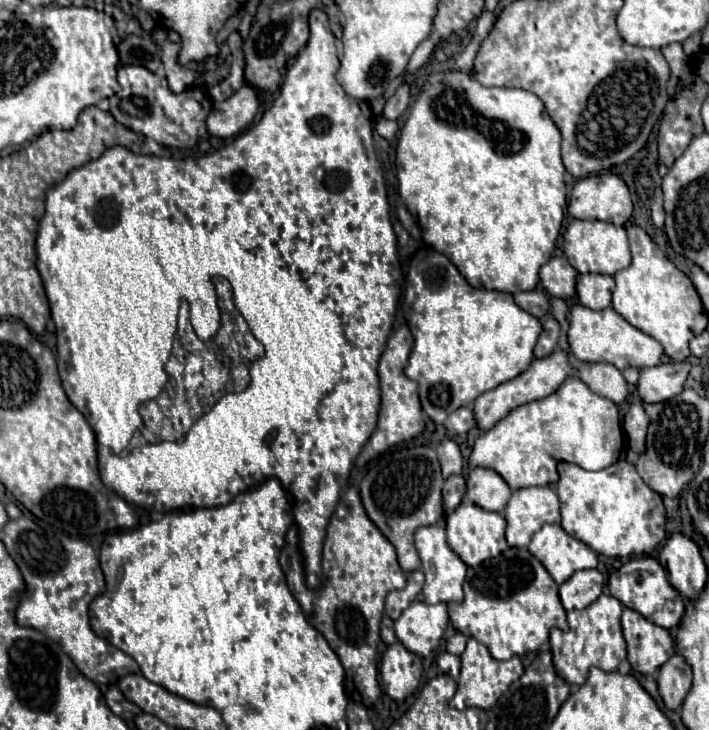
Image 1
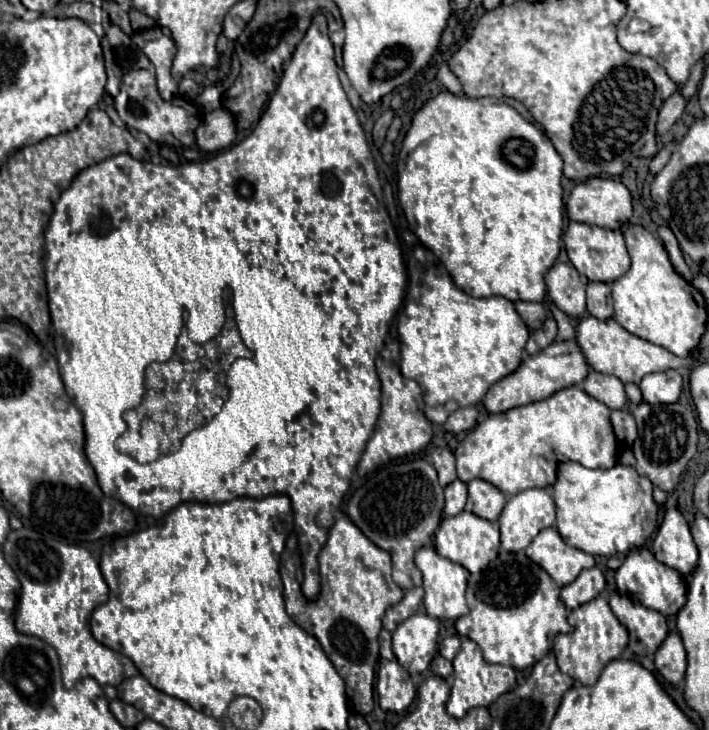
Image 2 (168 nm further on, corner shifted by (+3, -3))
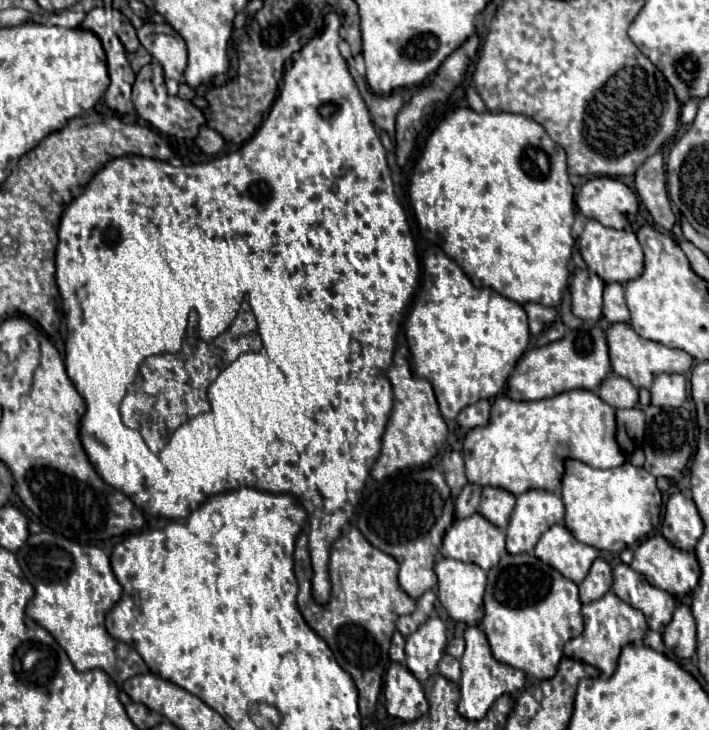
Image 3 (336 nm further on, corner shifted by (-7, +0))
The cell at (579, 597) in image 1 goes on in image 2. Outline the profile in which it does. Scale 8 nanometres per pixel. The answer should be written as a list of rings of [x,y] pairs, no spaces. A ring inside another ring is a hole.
[[[590,568],[580,572],[580,576],[562,588],[562,602],[568,610],[578,608],[580,604],[596,598],[606,588],[604,574],[598,568]]]

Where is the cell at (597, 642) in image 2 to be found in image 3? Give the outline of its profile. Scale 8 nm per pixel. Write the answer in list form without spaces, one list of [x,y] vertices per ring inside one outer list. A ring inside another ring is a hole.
[[[608,591],[604,597],[600,597],[592,603],[582,605],[582,617],[586,623],[584,633],[564,645],[564,655],[598,667],[606,677],[610,677],[616,671],[622,647],[642,639],[648,631],[648,623],[646,623],[644,613],[640,609],[628,605],[620,597],[616,597],[612,591]]]

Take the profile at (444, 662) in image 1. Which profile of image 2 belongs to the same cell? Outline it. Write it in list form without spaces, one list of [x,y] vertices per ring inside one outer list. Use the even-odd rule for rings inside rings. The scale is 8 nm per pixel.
[[[436,656],[434,660],[432,660],[432,672],[434,674],[438,674],[438,676],[442,676],[444,680],[448,680],[448,682],[452,682],[452,662],[450,660],[444,660],[442,656]]]

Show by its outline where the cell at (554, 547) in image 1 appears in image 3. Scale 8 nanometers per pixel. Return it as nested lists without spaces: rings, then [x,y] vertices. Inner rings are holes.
[[[564,525],[550,527],[536,545],[536,557],[542,563],[558,569],[566,579],[574,581],[576,585],[586,577],[592,561],[598,555],[598,549],[576,541]]]

